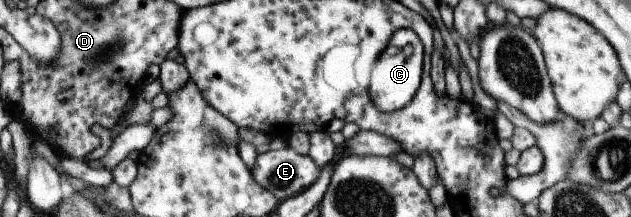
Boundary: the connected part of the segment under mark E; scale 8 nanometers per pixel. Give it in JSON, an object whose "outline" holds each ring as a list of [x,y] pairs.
{"outline":[[[287,146],[259,154],[251,172],[263,188],[275,193],[279,200],[287,200],[317,183],[322,168],[311,156],[299,154]]]}

